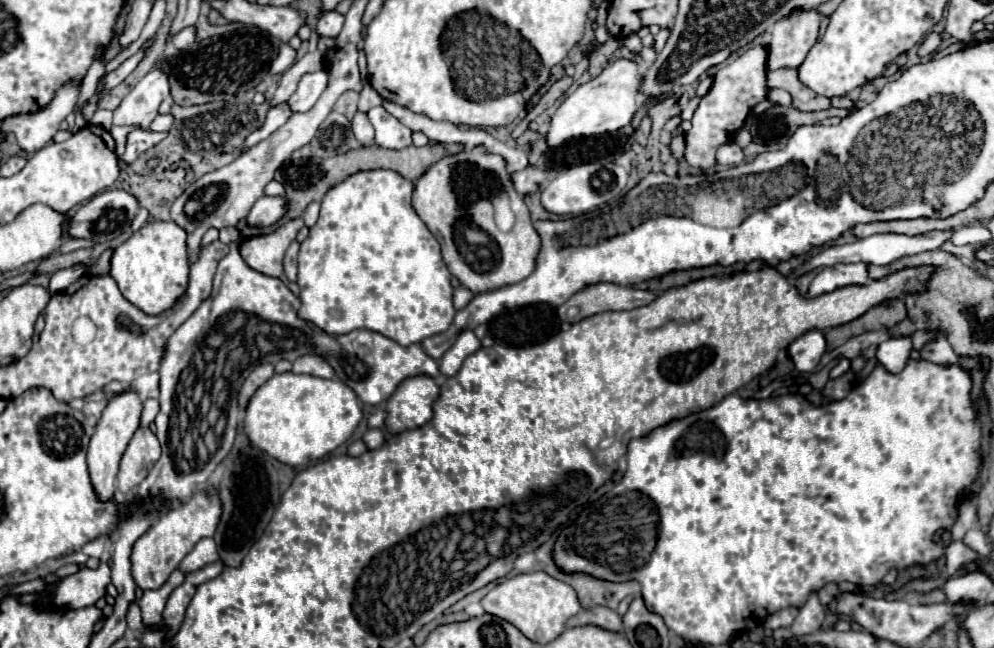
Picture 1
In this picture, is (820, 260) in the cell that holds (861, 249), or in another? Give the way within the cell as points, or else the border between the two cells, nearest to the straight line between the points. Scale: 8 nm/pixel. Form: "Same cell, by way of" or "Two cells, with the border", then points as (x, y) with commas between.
Same cell, by way of (841, 253)

